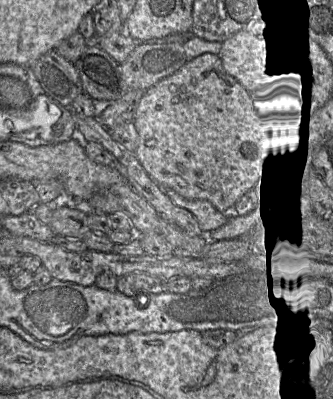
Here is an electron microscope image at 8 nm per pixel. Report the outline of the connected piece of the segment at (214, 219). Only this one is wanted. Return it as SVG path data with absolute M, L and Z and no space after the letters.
M172 189L162 190L175 205L187 209L194 215L202 234L208 234L210 231L221 227L229 218L229 214L219 211L206 199L186 198Z

